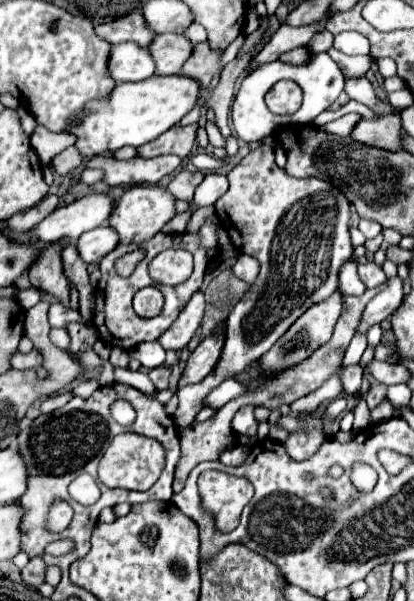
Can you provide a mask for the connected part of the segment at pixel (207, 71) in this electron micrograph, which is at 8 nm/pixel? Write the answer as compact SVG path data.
M209 42L197 44L193 48L189 60L183 64L181 74L197 80L197 84L201 84L201 90L203 90L209 86L209 80L213 78L213 74L217 74L221 70L219 58L221 58L221 52L213 52L209 48Z

